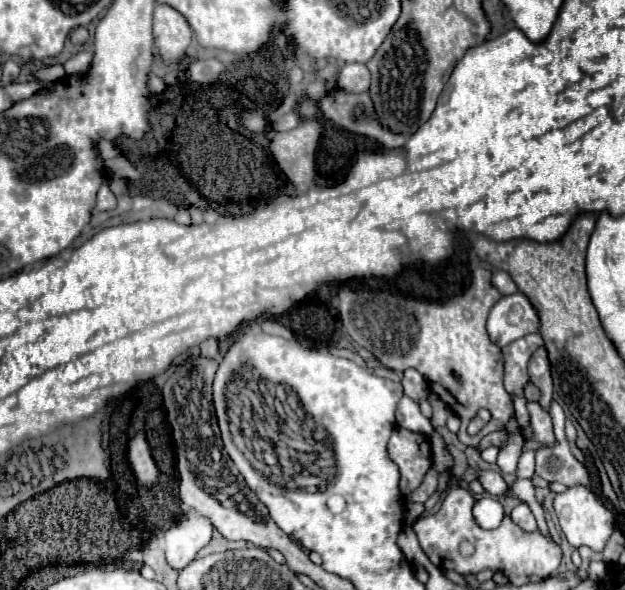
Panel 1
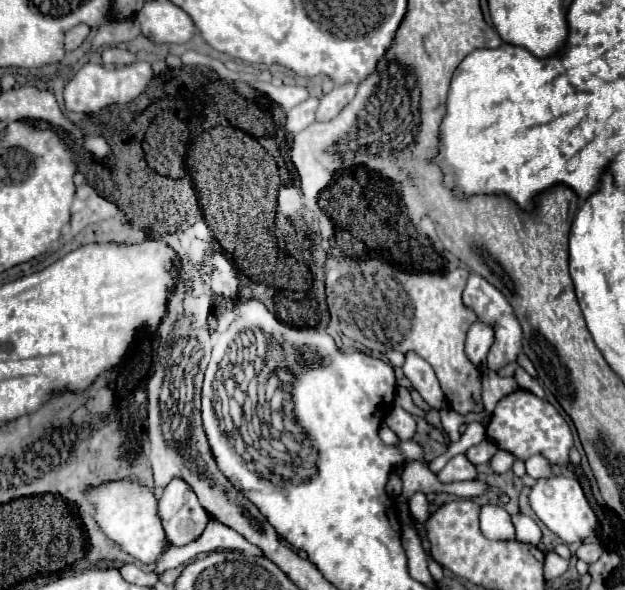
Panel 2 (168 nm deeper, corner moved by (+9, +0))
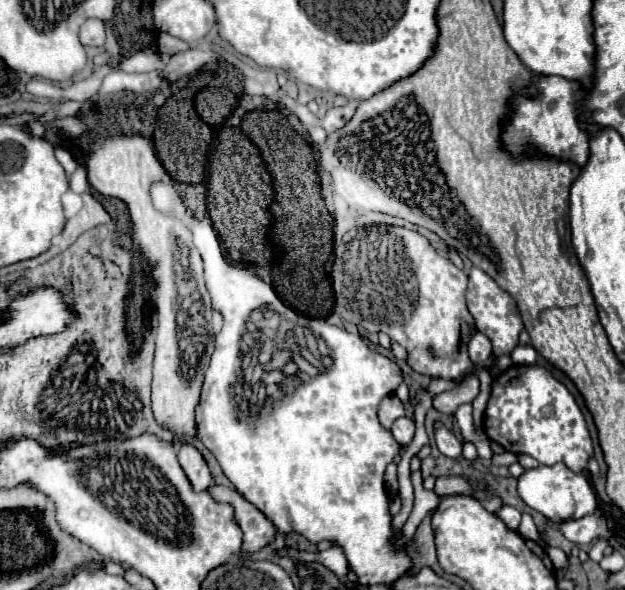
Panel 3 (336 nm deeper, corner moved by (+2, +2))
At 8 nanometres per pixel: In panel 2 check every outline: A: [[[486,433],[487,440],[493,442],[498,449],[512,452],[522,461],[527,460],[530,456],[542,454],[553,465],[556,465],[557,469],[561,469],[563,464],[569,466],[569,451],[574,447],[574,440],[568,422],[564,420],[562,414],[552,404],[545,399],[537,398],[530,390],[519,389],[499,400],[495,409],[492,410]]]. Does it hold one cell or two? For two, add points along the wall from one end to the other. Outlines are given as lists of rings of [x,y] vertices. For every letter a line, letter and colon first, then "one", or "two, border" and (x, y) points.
A: one

